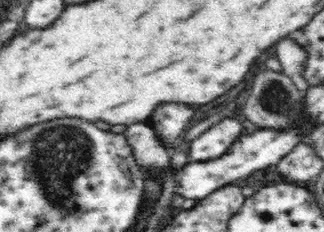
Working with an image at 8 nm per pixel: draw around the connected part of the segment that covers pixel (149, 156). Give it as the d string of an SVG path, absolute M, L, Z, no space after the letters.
M144 123L128 125L124 135L128 137L128 141L130 141L141 166L164 170L170 164L168 149L162 147L155 132L148 125L144 125Z

